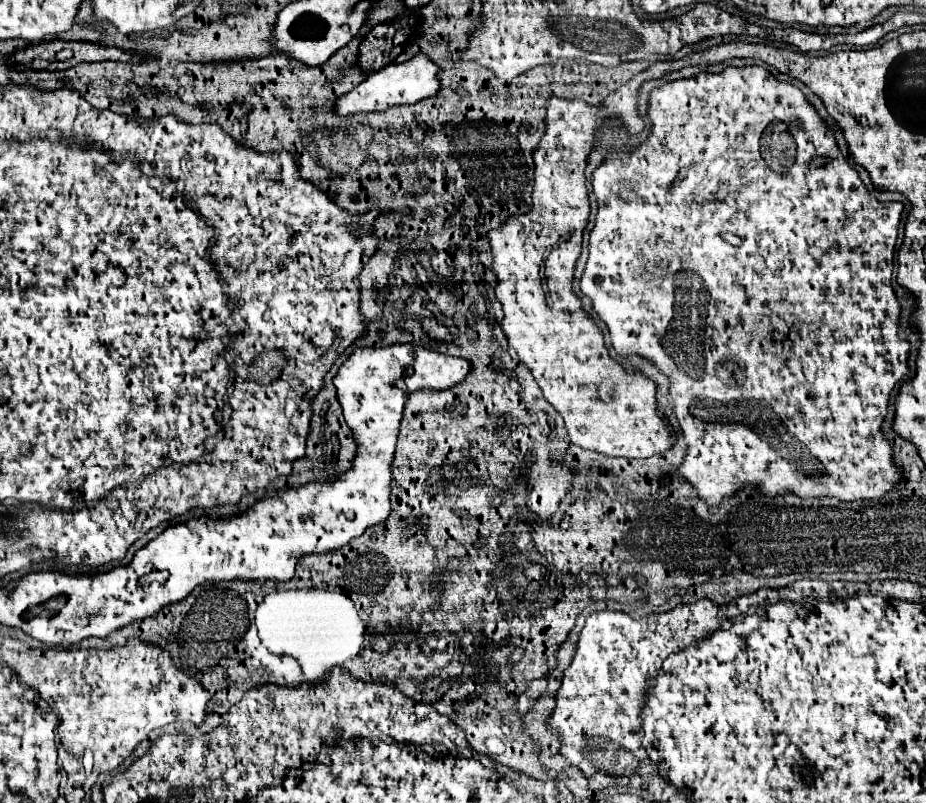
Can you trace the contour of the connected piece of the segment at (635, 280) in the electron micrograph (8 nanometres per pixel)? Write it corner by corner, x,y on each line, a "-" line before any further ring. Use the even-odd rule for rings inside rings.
760,65
726,67
722,73
698,73
696,77
668,81
650,91
644,119
652,125
648,139
630,151
612,145
602,165
592,171
592,191
596,195
598,213
590,231
588,261
580,277
580,289
592,299
594,311
606,323
610,345
620,355
638,355
654,363
658,371
670,379
668,401
688,445
686,457
682,465
676,467
676,473
690,481
710,507
718,507
742,487
756,487
760,495
766,497
786,493
808,493
810,497
810,493
814,493
814,497
836,497
840,501
880,499
894,491
904,473
902,467
894,463
892,443
886,439
882,427
888,413
890,391
908,375
910,341
898,333
902,309
891,285
896,237
904,205
898,201
876,201
864,187
856,169
844,159
836,145
834,131
806,95
792,83
774,79
774,75
-
718,233
732,233
740,243
730,243
728,235

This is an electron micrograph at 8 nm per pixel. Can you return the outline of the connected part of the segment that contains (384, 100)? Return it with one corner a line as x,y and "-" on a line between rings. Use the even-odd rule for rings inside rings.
416,55
400,65
390,63
382,67
380,71
368,73
368,77
348,91
346,95
340,95
332,107
334,115
356,115
356,113
372,113
372,111
386,111
392,105
402,105
402,103
416,103
424,97
432,97
438,91
438,79
436,79
438,67
426,57
426,55

